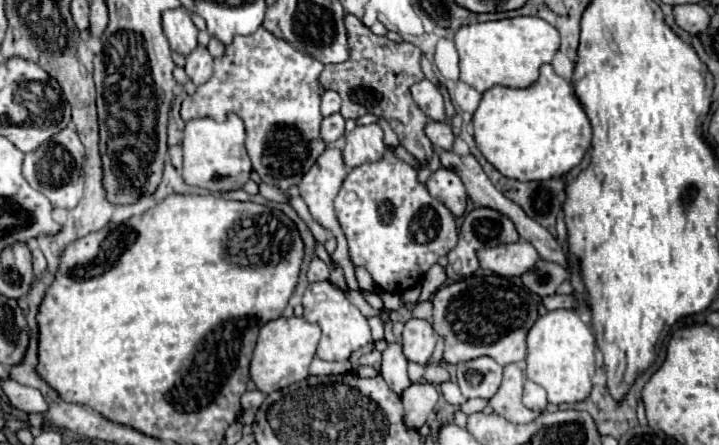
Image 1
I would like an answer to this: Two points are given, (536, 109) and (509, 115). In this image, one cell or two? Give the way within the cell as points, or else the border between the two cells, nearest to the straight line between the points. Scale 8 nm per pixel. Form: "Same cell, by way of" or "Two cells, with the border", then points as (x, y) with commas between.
Same cell, by way of (516, 112)

